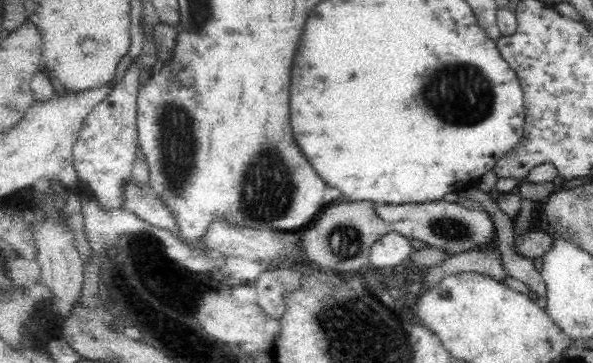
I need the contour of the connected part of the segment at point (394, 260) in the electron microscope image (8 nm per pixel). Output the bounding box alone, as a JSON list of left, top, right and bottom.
[371,231,414,267]

